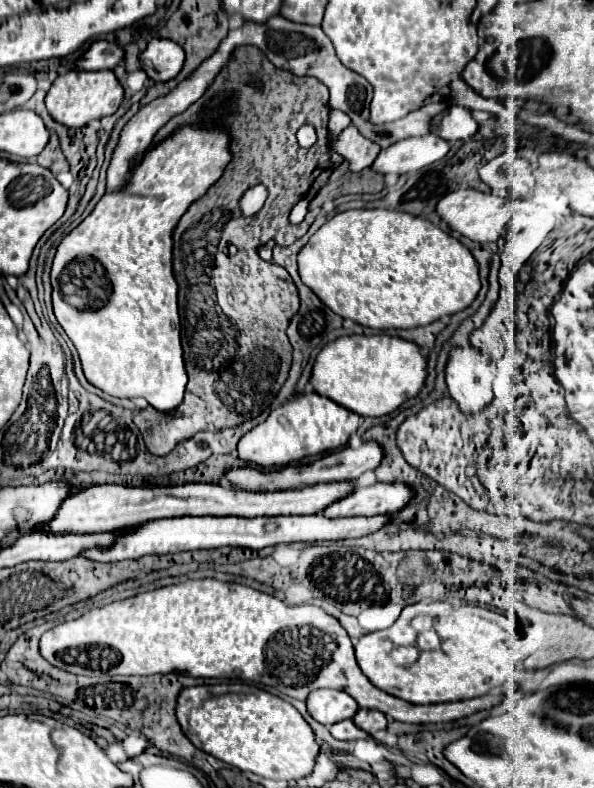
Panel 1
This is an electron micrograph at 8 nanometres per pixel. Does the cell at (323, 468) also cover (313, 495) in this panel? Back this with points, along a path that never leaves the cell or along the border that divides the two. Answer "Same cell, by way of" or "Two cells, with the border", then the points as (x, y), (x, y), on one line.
Two cells, with the border (234, 487), (249, 492), (278, 492), (298, 490), (299, 488), (322, 483), (353, 482)

